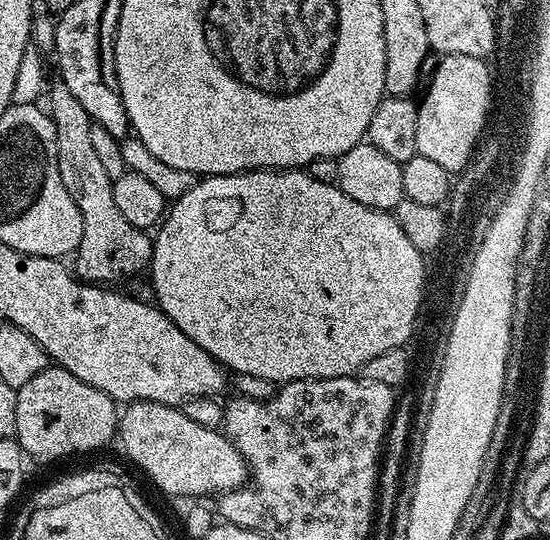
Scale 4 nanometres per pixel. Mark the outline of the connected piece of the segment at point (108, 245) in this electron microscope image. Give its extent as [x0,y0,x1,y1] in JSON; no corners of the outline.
[46,85,153,285]

